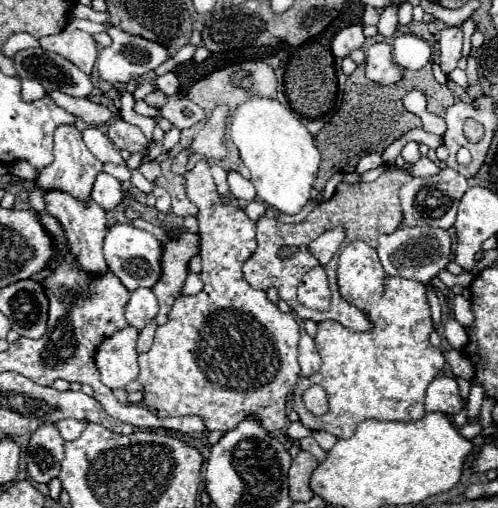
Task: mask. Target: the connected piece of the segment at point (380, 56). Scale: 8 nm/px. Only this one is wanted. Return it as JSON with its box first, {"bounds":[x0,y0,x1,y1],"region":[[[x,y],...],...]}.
{"bounds":[364,35,402,85],"region":[[[378,35],[374,39],[368,39],[364,45],[368,47],[370,43],[374,43],[366,51],[366,77],[378,85],[392,85],[402,77],[402,71],[398,69],[398,65],[392,61],[390,55],[388,43],[392,43],[392,39],[386,39],[386,43],[376,43],[376,41],[382,41],[382,37]]]}

